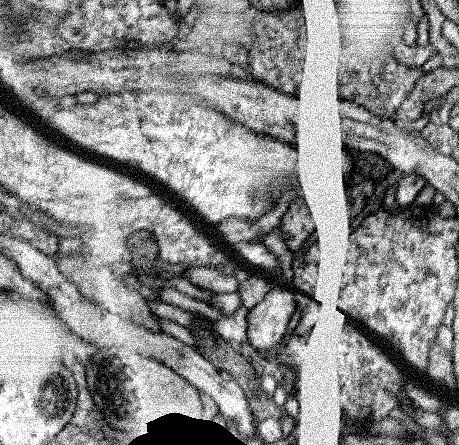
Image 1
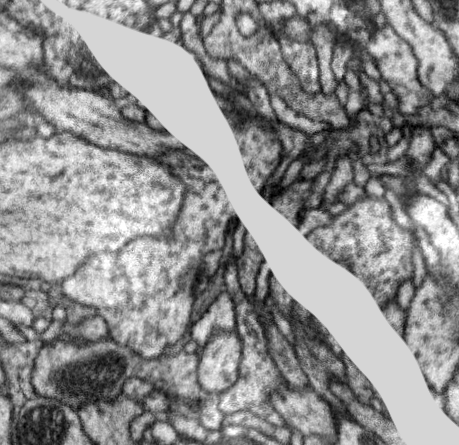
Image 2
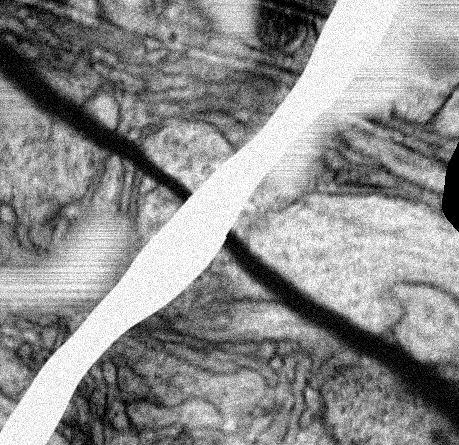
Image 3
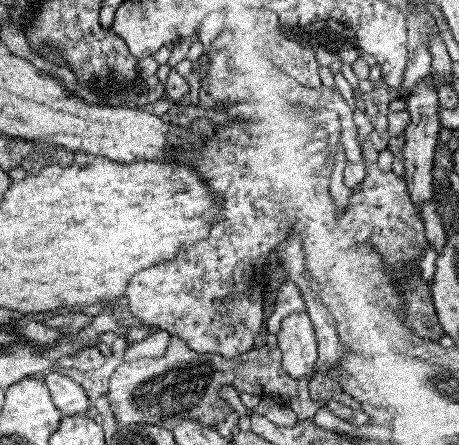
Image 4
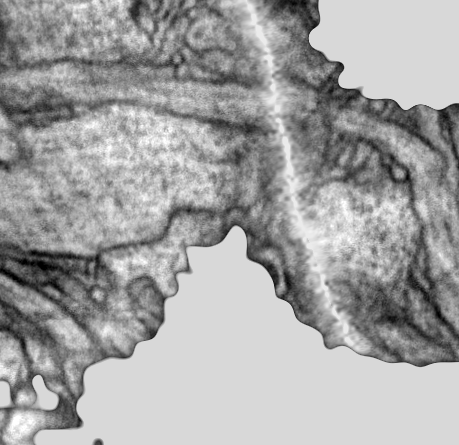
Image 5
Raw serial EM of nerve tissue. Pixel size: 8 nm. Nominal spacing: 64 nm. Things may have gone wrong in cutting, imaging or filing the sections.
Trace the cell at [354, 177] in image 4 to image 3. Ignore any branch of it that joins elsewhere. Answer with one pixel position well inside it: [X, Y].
[42, 233]

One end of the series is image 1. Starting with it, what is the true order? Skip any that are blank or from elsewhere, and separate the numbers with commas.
1, 5, 3, 2, 4

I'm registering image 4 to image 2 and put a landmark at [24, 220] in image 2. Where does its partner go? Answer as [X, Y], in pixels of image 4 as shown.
[81, 247]

